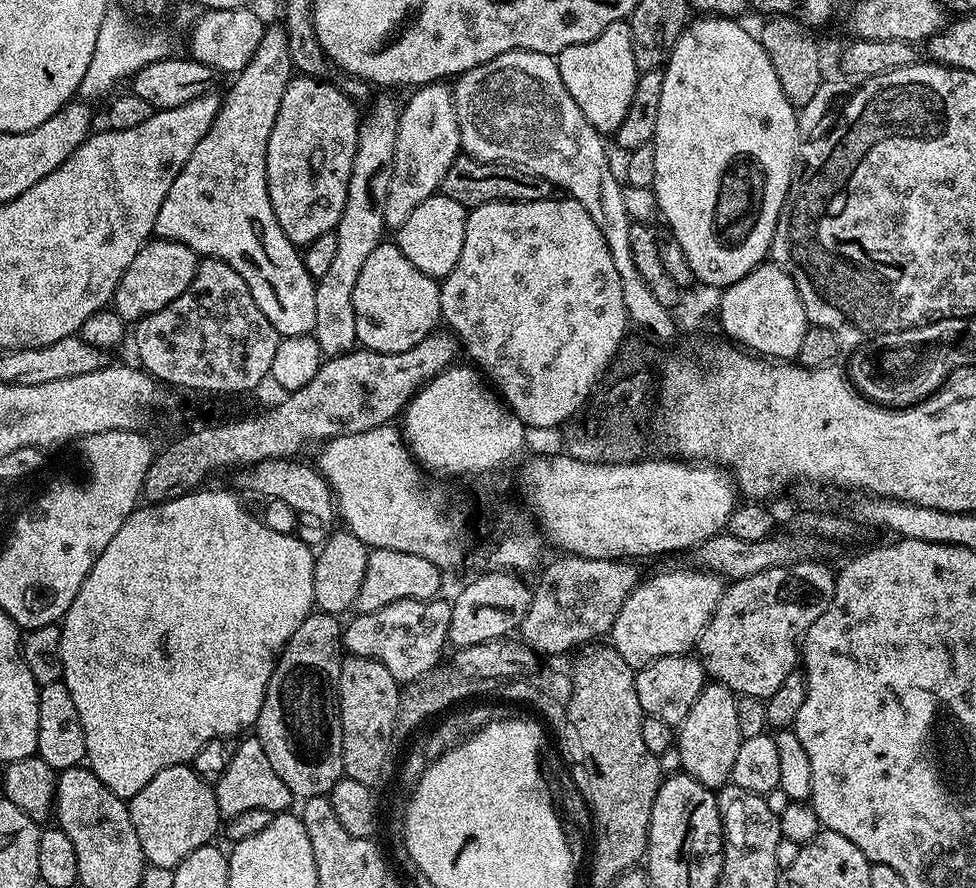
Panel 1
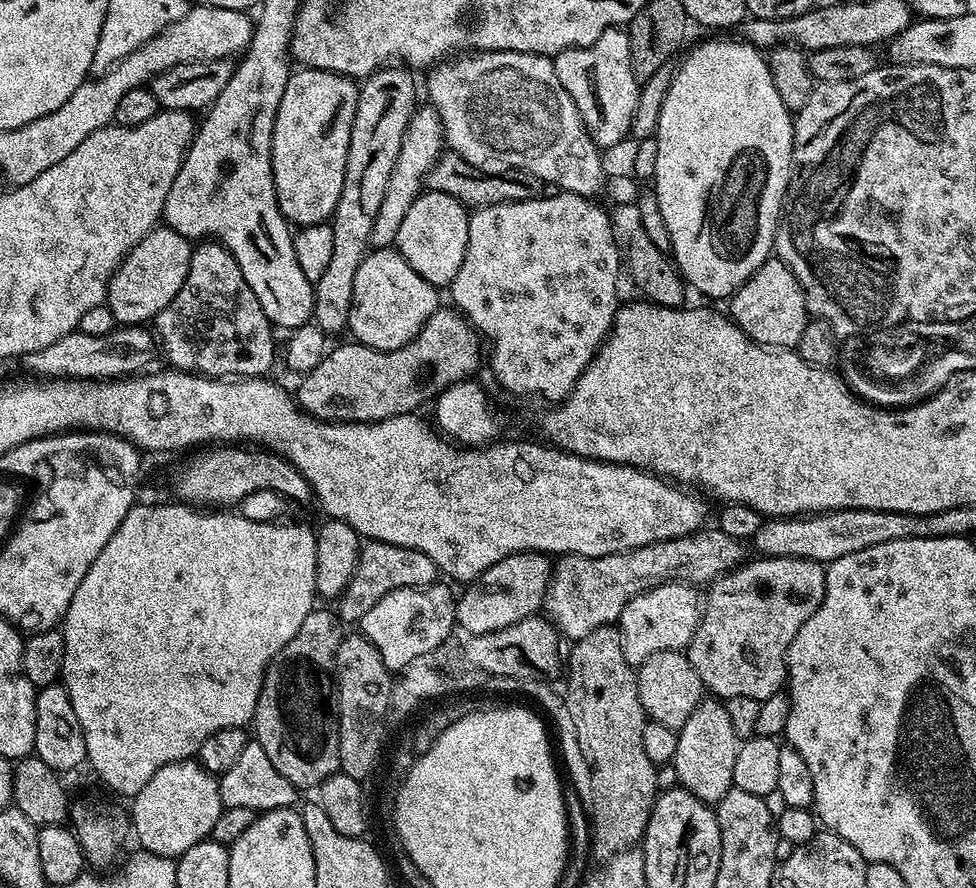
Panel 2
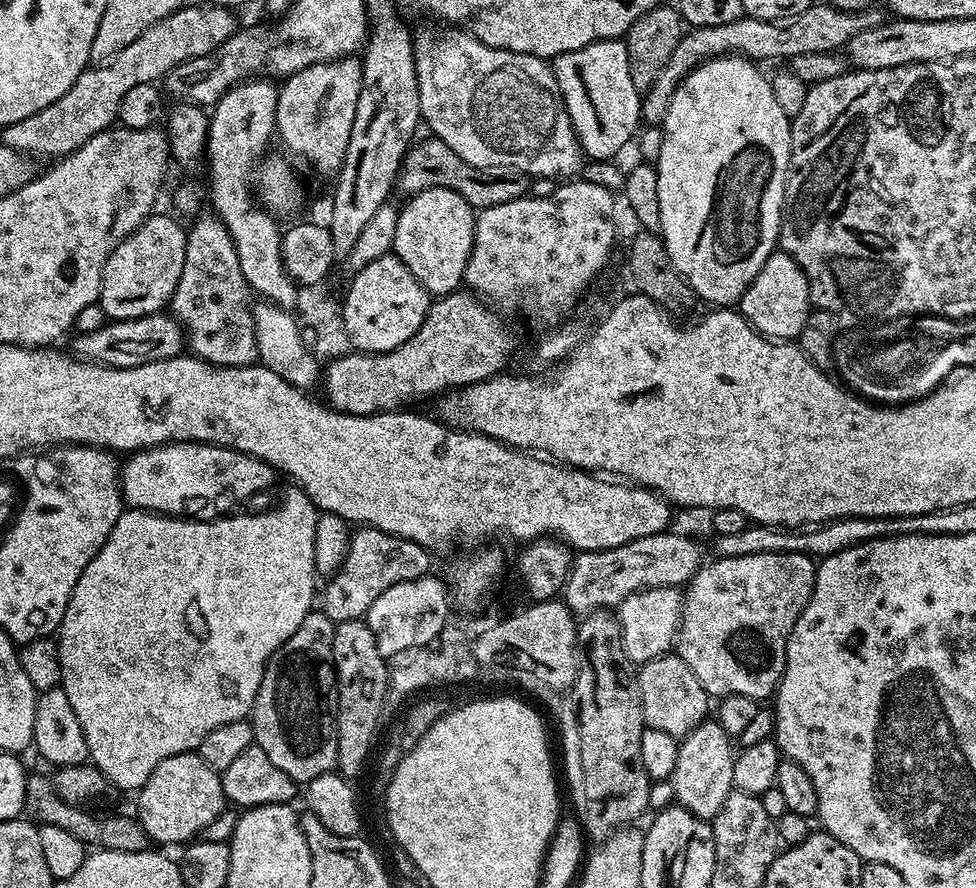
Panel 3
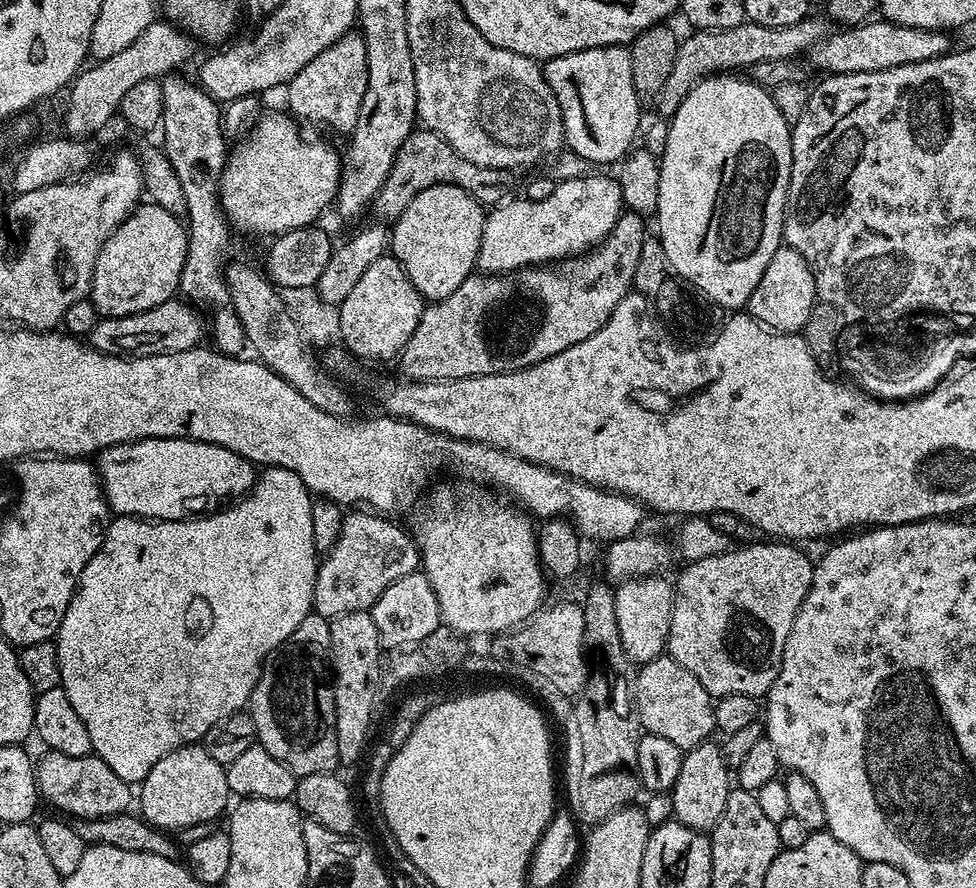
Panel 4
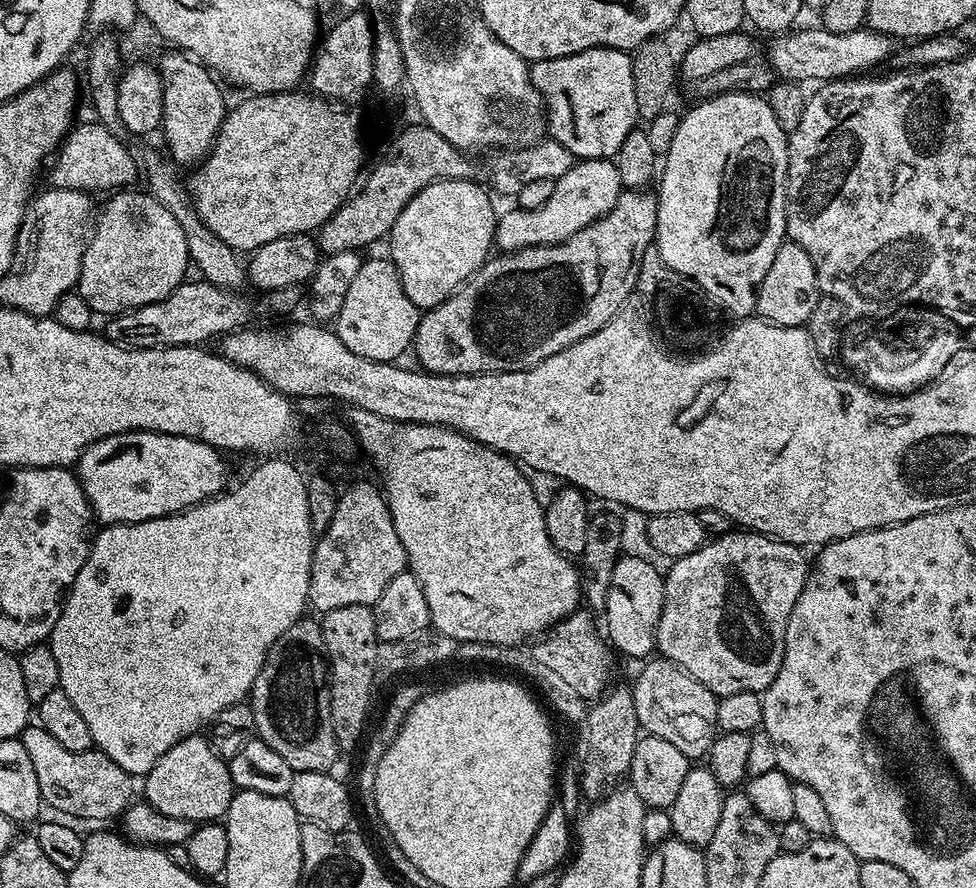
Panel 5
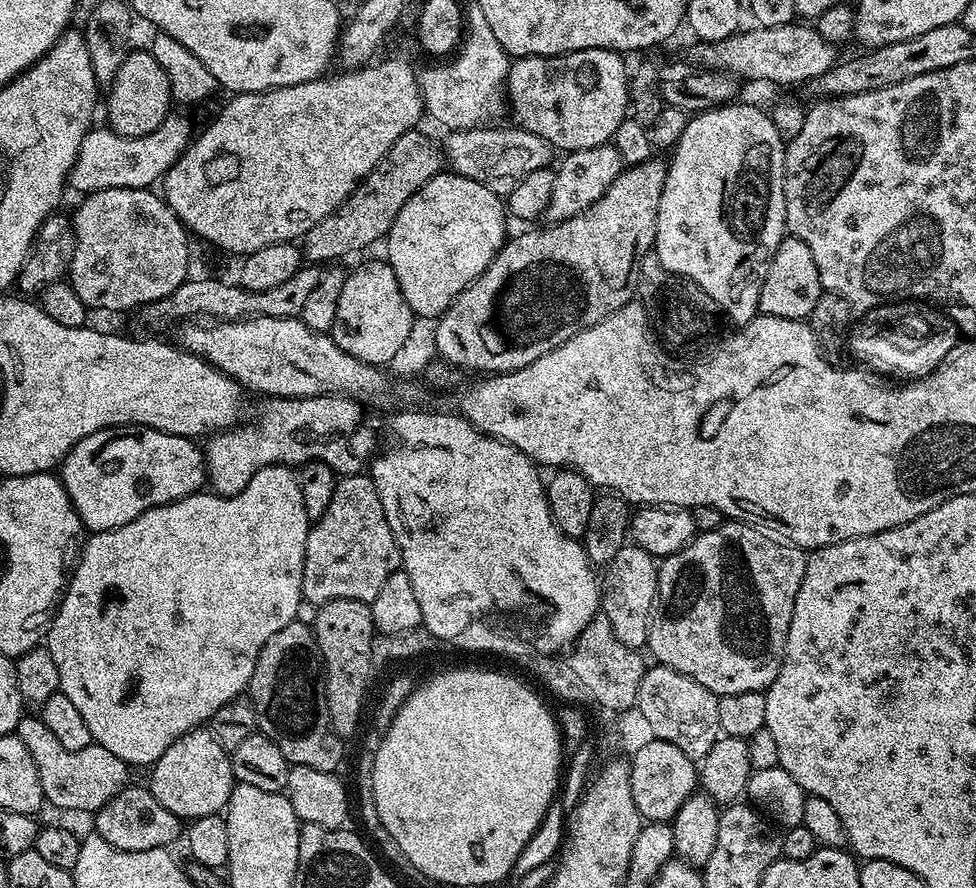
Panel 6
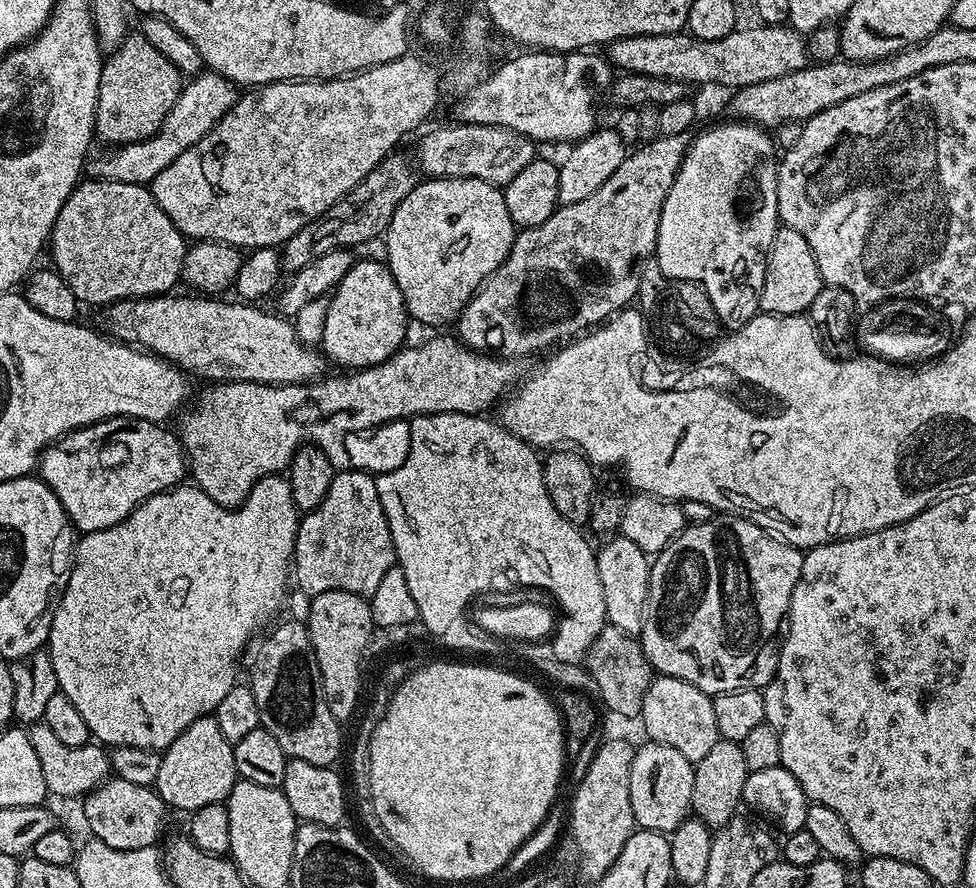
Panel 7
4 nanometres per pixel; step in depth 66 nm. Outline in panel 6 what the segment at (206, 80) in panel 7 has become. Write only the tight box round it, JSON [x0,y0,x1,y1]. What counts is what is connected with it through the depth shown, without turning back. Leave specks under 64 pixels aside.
[70,114,193,194]

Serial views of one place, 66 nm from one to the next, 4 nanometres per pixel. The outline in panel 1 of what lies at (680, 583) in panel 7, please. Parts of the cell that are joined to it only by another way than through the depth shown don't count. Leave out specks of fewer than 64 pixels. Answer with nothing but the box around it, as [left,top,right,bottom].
[698,560,836,698]

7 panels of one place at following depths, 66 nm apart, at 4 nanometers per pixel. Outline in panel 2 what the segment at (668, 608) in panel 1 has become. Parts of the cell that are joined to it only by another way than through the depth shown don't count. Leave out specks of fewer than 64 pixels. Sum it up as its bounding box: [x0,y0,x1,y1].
[618,584,702,666]

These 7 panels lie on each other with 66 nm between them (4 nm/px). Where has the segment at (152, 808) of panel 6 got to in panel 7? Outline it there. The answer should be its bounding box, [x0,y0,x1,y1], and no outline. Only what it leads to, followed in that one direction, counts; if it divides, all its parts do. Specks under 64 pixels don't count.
[83,778,166,850]

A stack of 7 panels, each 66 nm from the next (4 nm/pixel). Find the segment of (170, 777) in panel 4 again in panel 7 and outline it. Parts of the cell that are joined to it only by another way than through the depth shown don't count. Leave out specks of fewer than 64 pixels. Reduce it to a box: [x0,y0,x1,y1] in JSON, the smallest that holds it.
[154,715,237,814]

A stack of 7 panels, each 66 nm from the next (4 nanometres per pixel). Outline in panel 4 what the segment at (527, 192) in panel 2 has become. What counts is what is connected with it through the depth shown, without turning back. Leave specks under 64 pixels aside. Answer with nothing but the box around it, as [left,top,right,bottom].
[370,130,513,222]

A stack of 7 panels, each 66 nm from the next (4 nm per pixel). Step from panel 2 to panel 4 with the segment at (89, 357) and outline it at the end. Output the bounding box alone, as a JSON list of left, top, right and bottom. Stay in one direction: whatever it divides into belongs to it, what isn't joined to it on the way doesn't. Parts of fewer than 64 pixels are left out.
[86,298,206,356]

